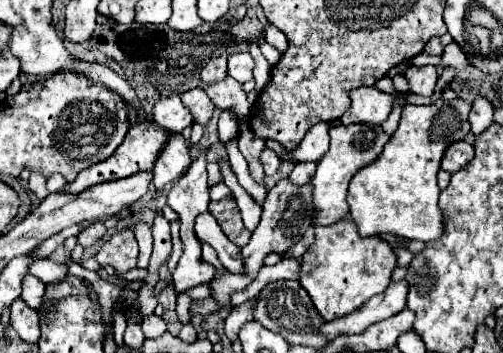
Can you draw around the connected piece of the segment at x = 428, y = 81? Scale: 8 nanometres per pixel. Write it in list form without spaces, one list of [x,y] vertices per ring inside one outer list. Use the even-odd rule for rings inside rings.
[[[411,65],[405,71],[405,79],[409,83],[411,93],[431,97],[435,91],[435,83],[437,83],[437,69],[431,65],[425,65],[425,67]]]

